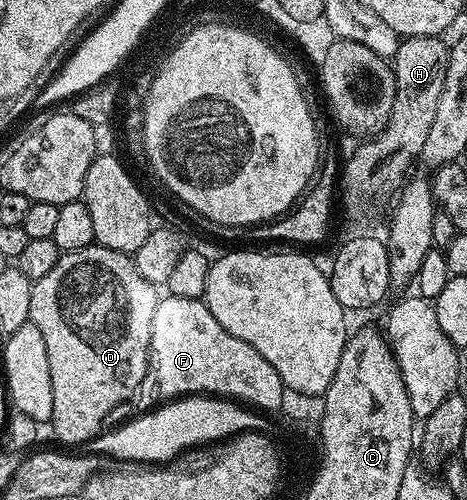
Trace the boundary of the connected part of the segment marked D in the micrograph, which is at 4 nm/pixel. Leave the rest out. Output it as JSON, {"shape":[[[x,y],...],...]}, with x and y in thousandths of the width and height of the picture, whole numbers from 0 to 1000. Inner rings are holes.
{"shape":[[[201,492],[131,510],[92,556],[71,564],[64,642],[84,652],[92,684],[101,684],[101,732],[109,732],[113,838],[109,858],[139,888],[176,892],[218,862],[216,846],[266,800],[296,790],[315,748],[323,644],[332,644],[338,570],[315,564],[274,504]]]}

